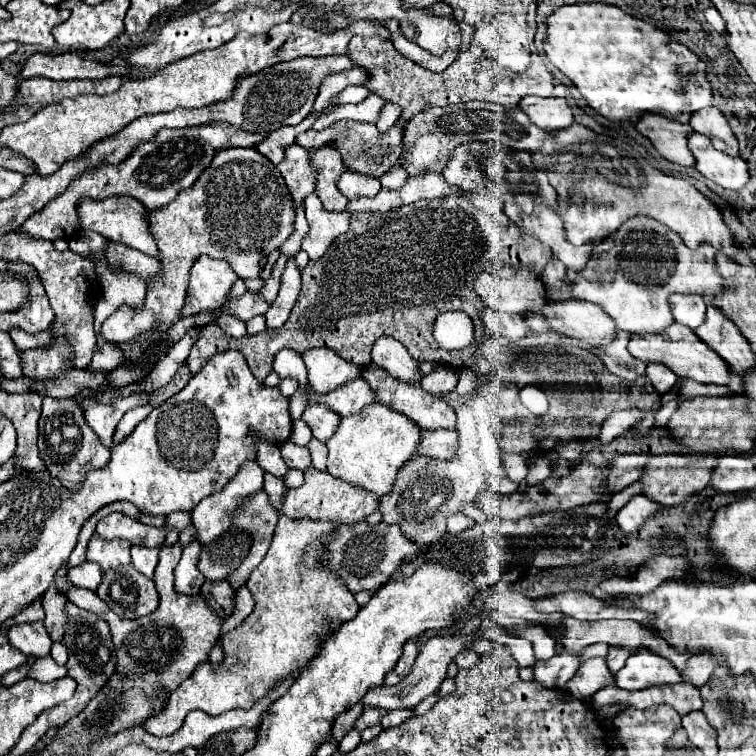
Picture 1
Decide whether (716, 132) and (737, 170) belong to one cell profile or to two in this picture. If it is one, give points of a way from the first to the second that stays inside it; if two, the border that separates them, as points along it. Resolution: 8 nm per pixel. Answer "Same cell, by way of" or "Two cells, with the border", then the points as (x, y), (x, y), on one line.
Two cells, with the border (692, 131), (704, 134), (717, 150), (729, 154), (729, 156), (739, 155)

